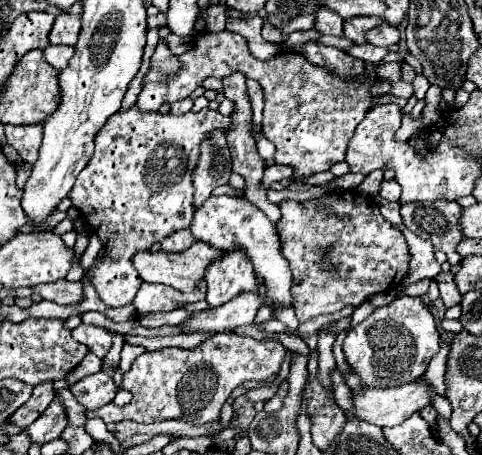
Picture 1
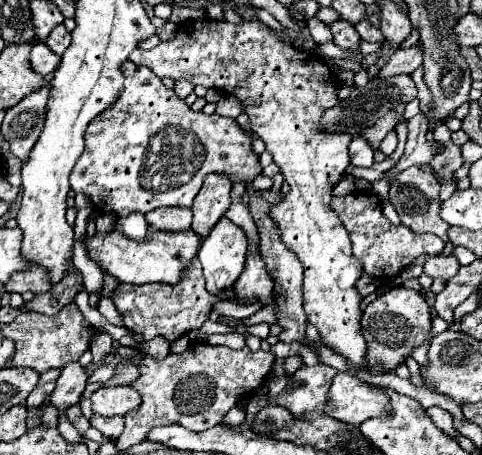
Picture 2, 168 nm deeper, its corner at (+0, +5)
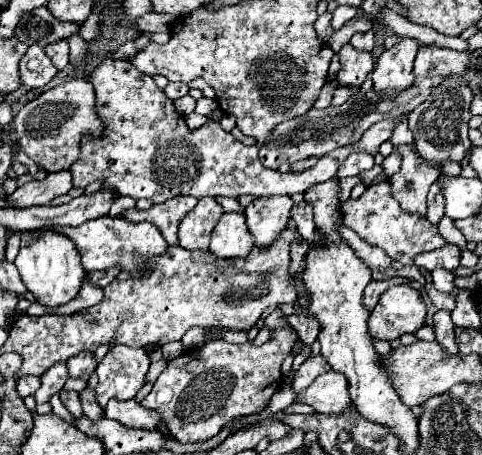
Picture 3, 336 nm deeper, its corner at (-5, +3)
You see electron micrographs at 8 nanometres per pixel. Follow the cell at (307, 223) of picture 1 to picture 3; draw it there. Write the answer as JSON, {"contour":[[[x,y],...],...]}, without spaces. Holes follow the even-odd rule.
{"contour":[[[387,181],[367,187],[359,199],[345,201],[341,207],[341,213],[343,213],[343,223],[349,229],[353,229],[363,241],[367,241],[369,245],[381,247],[391,259],[403,265],[413,265],[415,255],[427,253],[445,245],[445,239],[439,235],[437,227],[431,225],[425,217],[409,215],[409,211],[401,211],[401,205],[393,199],[391,187]]]}

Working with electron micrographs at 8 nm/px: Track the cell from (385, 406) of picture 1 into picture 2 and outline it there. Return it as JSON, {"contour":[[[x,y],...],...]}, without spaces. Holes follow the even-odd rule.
{"contour":[[[336,373],[324,409],[330,417],[358,425],[368,417],[388,417],[388,393],[350,373]]]}

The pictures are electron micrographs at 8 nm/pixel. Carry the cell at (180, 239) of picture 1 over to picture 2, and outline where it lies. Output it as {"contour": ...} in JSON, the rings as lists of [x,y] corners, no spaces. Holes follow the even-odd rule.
{"contour":[[[160,207],[146,213],[146,221],[156,231],[180,233],[188,231],[188,225],[192,223],[192,211],[184,207]]]}

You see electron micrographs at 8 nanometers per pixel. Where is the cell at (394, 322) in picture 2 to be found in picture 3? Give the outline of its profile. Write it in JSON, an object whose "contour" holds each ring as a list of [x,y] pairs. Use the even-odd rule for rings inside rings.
{"contour":[[[409,285],[389,287],[369,315],[369,333],[375,339],[393,341],[403,333],[415,333],[425,325],[425,303]]]}

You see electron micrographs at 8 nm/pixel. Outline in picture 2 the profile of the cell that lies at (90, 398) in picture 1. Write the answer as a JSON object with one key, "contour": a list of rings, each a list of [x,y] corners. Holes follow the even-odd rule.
{"contour":[[[128,385],[118,387],[100,387],[92,393],[92,411],[104,417],[126,415],[128,411],[140,405],[140,395]]]}

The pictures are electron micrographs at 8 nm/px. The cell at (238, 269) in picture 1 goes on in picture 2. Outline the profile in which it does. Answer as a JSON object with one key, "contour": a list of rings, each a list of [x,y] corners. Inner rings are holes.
{"contour":[[[222,217],[216,227],[210,231],[208,237],[204,237],[200,249],[198,249],[198,261],[202,263],[204,269],[204,277],[206,277],[206,289],[216,295],[222,293],[224,289],[230,289],[236,279],[240,277],[240,273],[244,271],[244,263],[246,263],[246,249],[248,249],[248,241],[246,241],[246,233],[234,225],[232,221],[228,221],[226,217]]]}

